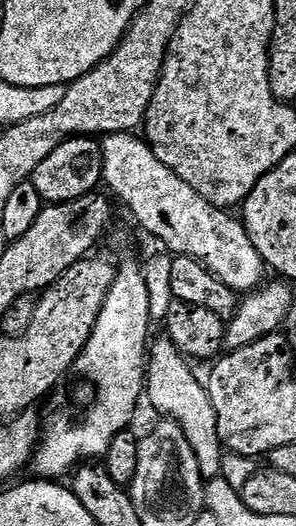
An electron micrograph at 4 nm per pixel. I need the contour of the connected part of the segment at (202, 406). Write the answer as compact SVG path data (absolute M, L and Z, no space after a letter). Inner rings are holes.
M160 337L149 346L145 372L145 396L163 418L175 422L186 433L194 455L198 459L199 473L207 481L221 474L224 446L217 433L217 414L210 405L207 388L188 369L185 356L167 337Z

